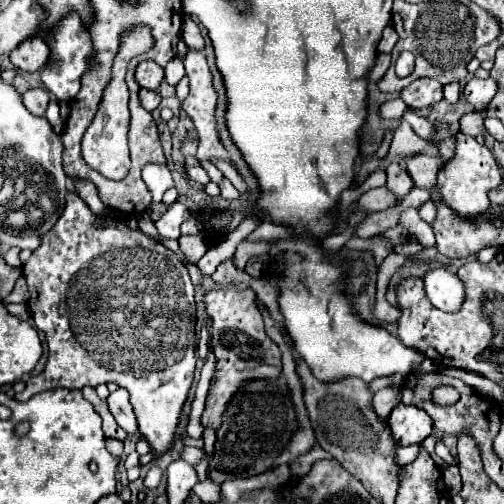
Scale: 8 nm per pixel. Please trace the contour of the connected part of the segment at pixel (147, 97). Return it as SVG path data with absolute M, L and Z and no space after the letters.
M140 90L140 102L142 102L142 106L148 110L148 112L152 112L154 108L158 108L160 106L160 94L156 92L156 90Z

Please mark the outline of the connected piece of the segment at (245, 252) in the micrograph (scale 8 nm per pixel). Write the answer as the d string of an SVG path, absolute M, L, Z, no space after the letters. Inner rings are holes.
M240 242L238 248L236 248L236 252L234 252L234 266L236 266L238 270L244 270L246 262L248 262L252 256L256 256L256 254L266 254L268 248L270 248L270 242L256 242L256 244L252 244L252 242Z

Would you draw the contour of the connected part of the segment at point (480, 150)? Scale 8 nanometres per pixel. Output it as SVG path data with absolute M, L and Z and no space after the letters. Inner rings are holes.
M458 132L456 134L456 154L438 172L438 188L440 188L442 200L450 208L454 208L460 216L476 216L490 208L488 190L496 188L500 182L502 182L500 168L496 166L492 152L486 146L478 144L472 136Z

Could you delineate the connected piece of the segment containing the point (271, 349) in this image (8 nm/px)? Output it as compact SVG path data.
M236 286L214 288L208 294L204 294L206 314L210 318L208 346L216 354L216 368L212 374L216 382L208 390L206 408L200 416L202 428L212 428L212 430L220 428L228 402L236 392L242 390L246 382L260 378L278 378L278 374L282 372L282 354L278 346L266 336L266 330L262 326L262 316L254 304L254 296L256 292L252 288L240 290Z

